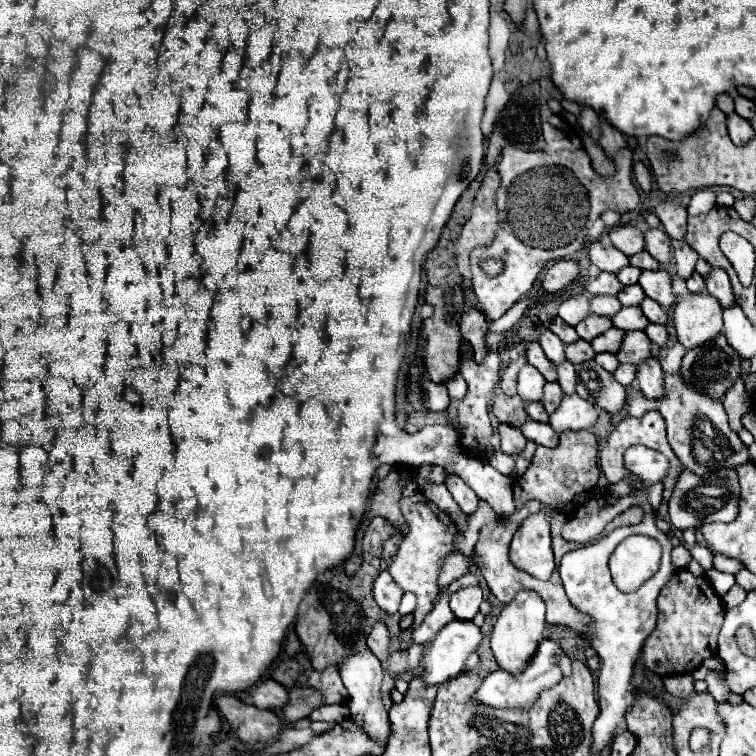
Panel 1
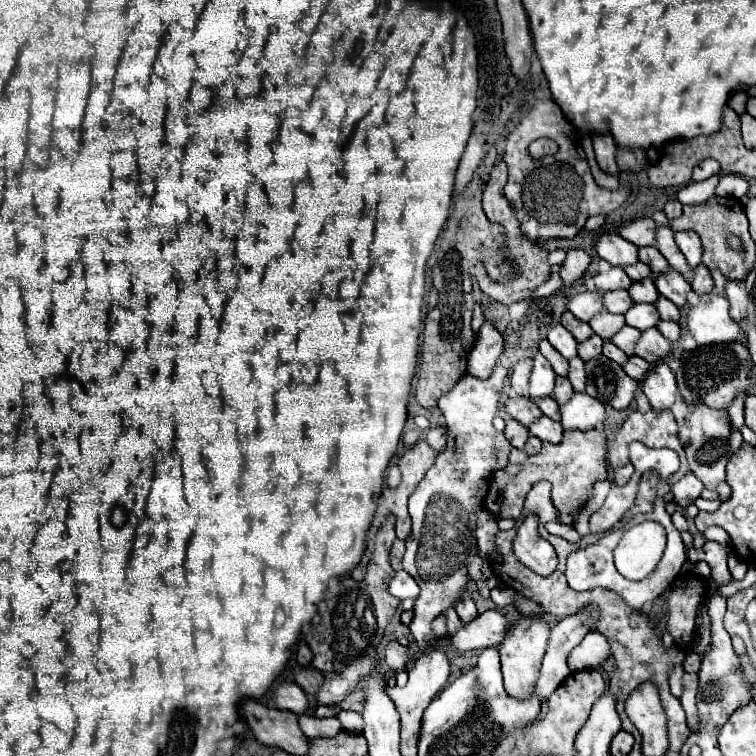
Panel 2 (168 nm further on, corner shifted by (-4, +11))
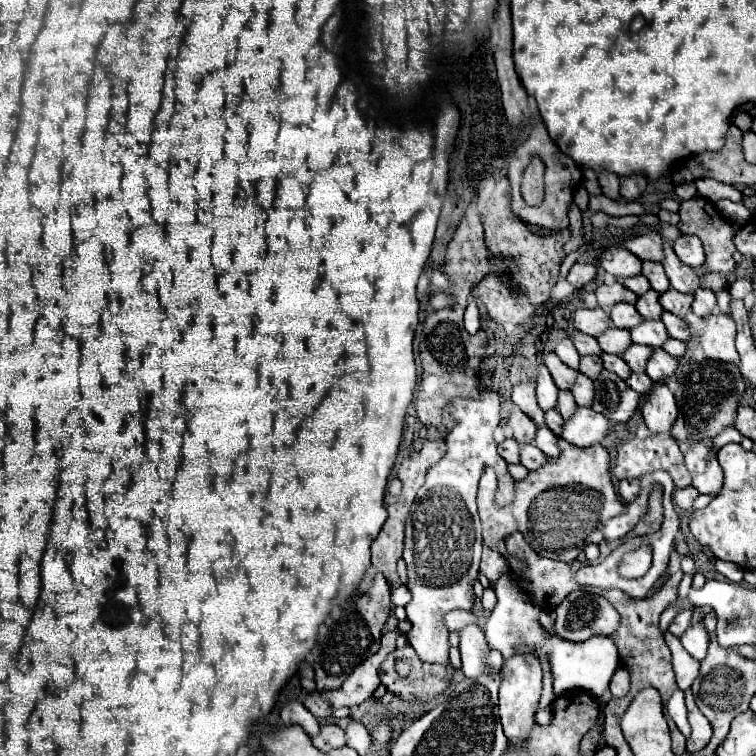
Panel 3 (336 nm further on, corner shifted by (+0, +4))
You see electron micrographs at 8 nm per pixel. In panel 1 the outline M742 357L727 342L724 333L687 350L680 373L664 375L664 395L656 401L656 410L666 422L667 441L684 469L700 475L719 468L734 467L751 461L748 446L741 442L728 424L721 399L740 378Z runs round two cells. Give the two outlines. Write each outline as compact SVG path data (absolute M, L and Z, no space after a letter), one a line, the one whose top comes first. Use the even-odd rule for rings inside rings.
M724 333L716 334L715 338L687 350L682 358L680 368L681 377L687 383L694 385L699 392L720 399L727 390L733 386L737 378L740 378L742 369L742 357L727 342Z
M680 373L664 375L664 395L656 401L656 406L666 422L667 441L684 469L702 475L719 468L736 468L751 461L748 446L728 424L721 399L699 392Z

